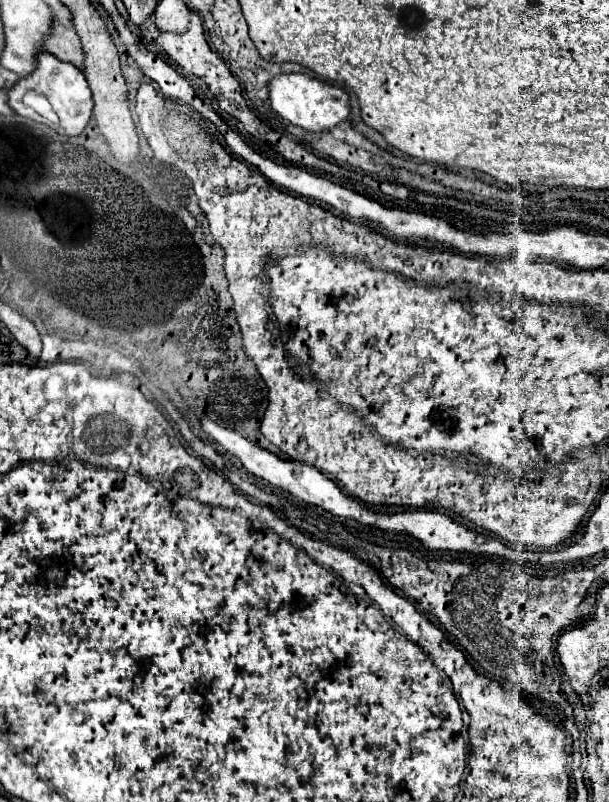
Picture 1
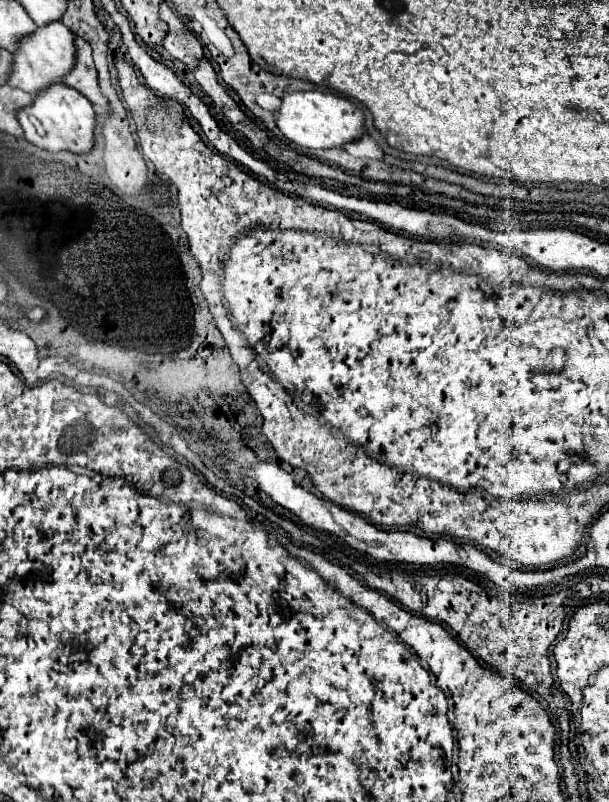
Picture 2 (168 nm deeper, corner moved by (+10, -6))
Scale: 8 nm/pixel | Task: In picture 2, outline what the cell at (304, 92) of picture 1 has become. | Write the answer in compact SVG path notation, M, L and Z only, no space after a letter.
M293 92L281 98L277 128L289 142L301 148L343 148L349 142L357 142L365 134L365 114L357 104L333 92Z

